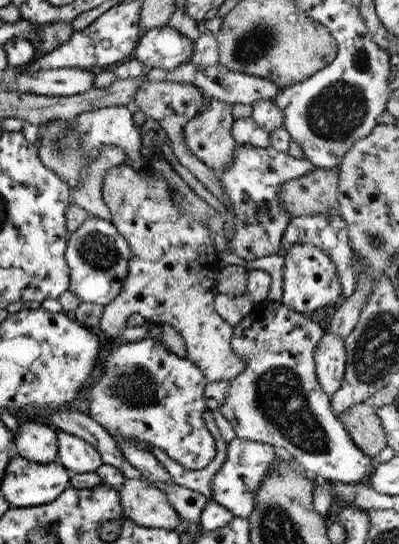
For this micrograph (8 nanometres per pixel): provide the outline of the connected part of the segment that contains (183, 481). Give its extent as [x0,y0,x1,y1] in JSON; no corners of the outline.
[146,410,227,501]

